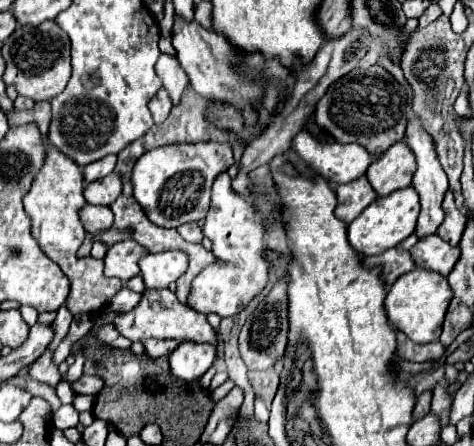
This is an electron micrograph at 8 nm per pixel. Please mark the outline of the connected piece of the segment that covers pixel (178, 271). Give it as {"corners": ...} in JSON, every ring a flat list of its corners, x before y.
{"corners":[[164,251,146,255,140,261,140,273,150,289,164,289,170,283,176,283,188,269,188,257,182,251]]}

